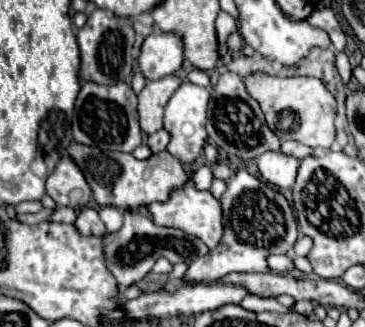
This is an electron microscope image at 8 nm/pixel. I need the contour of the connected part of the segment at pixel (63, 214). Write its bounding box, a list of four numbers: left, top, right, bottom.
[50,208,76,224]

